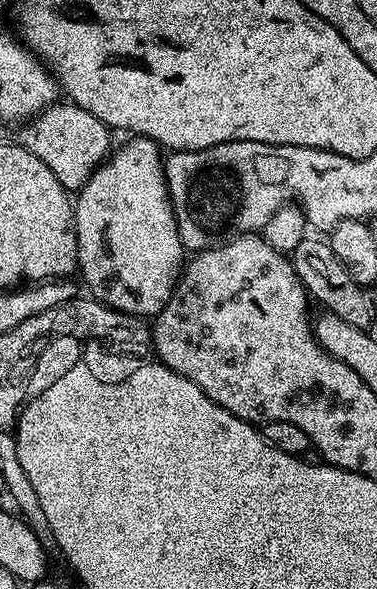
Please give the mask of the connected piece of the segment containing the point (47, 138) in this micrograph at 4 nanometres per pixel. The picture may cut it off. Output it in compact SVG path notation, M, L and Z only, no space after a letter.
M57 101L51 107L44 108L35 119L23 124L19 131L20 146L34 153L34 157L38 157L38 161L42 161L54 177L58 177L69 193L79 192L114 147L114 135L108 126L98 121L94 113L86 113L86 109L71 101Z

